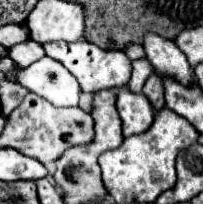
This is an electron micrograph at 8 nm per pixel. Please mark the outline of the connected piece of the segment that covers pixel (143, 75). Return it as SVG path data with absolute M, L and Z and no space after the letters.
M147 57L135 59L131 63L131 67L133 67L133 73L131 73L131 79L129 79L129 89L135 91L135 93L141 93L145 79L153 73L153 67L151 67L151 63L149 63Z

